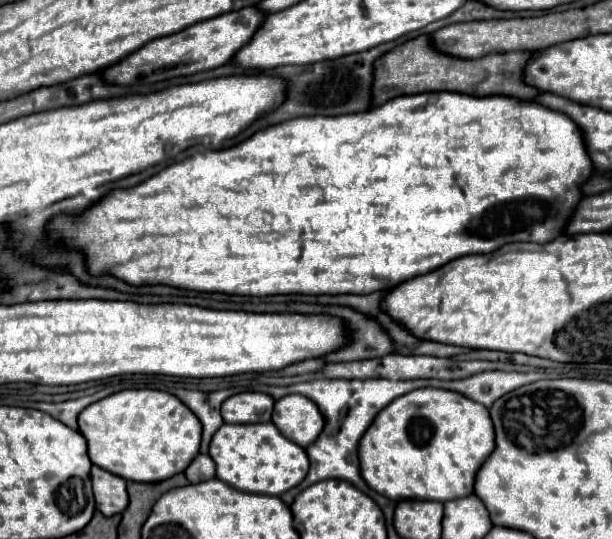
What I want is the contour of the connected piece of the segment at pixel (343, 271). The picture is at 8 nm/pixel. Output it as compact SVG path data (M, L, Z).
M425 92L413 96L399 96L383 106L361 114L347 116L313 116L293 118L277 126L255 132L245 142L227 150L207 150L183 162L171 164L153 178L129 190L113 190L103 200L93 204L79 218L55 218L49 230L63 236L69 244L79 246L87 254L91 274L111 272L129 284L169 284L201 292L227 292L245 296L267 294L371 294L377 290L391 290L397 284L415 276L433 272L443 264L471 254L489 254L511 242L547 244L561 236L577 208L585 198L583 184L595 176L595 166L589 158L583 132L563 112L531 104L511 96L467 96L459 92Z

